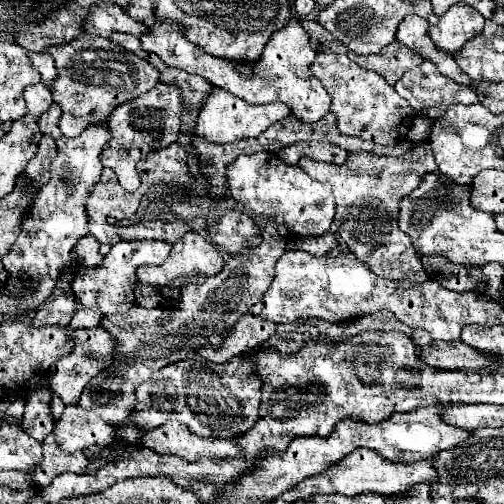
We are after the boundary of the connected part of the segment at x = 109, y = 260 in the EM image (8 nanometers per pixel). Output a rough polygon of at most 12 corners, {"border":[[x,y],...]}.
{"border":[[118,241],[100,267],[82,267],[72,291],[102,315],[134,303],[136,269],[160,265],[156,241]]}

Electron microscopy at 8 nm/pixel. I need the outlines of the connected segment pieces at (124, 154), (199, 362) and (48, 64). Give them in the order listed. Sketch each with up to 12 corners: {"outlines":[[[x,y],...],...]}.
{"outlines":[[[162,81],[114,109],[104,167],[140,187],[138,159],[178,141],[184,101]],[[189,356],[136,389],[130,421],[230,439],[258,419],[251,359]],[[29,52],[42,82],[50,87],[58,75],[55,61],[46,52]]]}

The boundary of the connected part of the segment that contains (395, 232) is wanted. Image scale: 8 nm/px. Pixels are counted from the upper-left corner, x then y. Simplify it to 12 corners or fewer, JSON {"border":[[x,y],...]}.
{"border":[[430,147],[346,163],[302,157],[328,181],[336,233],[384,279],[428,279],[398,203],[438,171]]}

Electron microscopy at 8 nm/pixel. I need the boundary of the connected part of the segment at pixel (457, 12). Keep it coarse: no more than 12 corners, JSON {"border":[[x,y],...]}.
{"border":[[454,5],[430,27],[440,49],[454,55],[478,35],[484,17]]}

